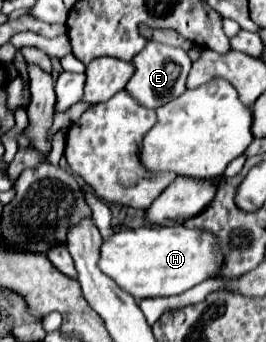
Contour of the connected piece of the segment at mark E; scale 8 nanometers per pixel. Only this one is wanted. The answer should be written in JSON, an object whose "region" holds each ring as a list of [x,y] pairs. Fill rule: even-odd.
{"region":[[[149,41],[143,51],[139,51],[133,57],[133,67],[135,73],[127,83],[127,91],[143,105],[149,109],[157,109],[163,103],[169,103],[171,99],[175,99],[177,95],[181,95],[185,91],[185,79],[187,73],[191,69],[191,59],[187,57],[187,53],[181,47],[169,47],[169,45],[161,45],[155,41]]]}

